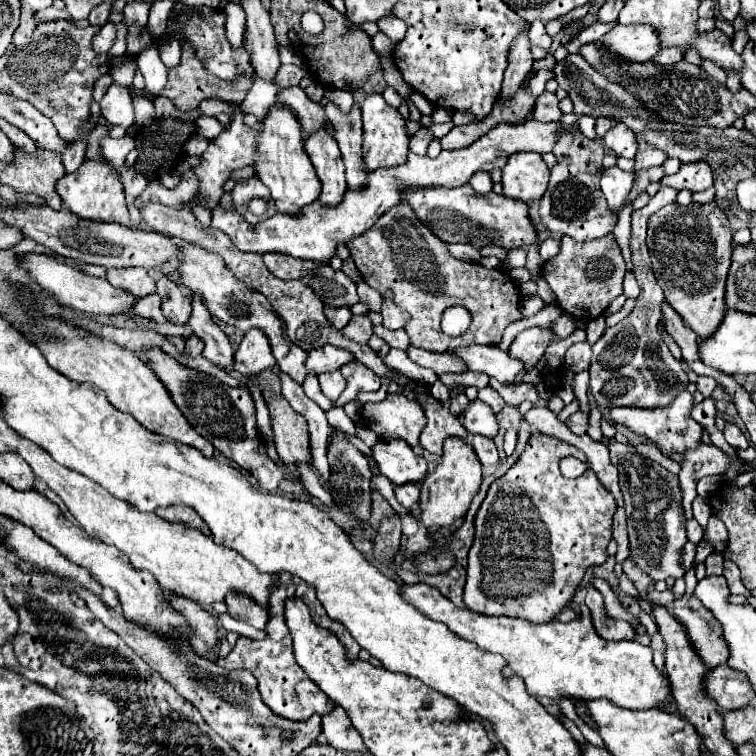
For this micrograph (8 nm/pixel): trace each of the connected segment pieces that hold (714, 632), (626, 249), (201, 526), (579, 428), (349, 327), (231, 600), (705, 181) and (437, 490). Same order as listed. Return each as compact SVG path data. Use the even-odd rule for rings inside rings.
M676 596L672 614L684 626L706 668L716 668L716 664L728 660L728 644L724 644L724 636L720 636L720 624L712 620L712 612L708 612L704 604L694 596Z
M632 203L624 206L619 213L618 222L613 230L613 234L621 249L623 259L626 263L626 270L633 272L634 267L631 260L630 235L631 235L631 215L633 212Z
M172 504L172 508L158 508L156 514L168 522L186 522L198 528L202 534L208 534L208 526L204 524L204 520L200 520L200 516L192 512L192 508L184 508L184 504Z
M576 412L566 420L566 426L574 432L574 434L586 434L588 430L588 414L584 412Z
M362 314L362 316L352 316L352 320L346 324L346 328L342 330L342 334L346 336L346 338L350 338L350 340L354 340L354 342L358 342L358 344L366 344L368 342L368 338L372 336L372 322L370 322L370 318L366 316L366 314Z
M236 594L236 596L228 596L228 600L224 600L228 606L228 614L236 620L242 620L258 630L266 628L268 622L268 612L264 608L260 608L260 604L256 604L254 600L248 600L248 596L244 594Z
M706 162L682 164L676 174L662 178L662 186L676 188L676 190L690 190L690 192L706 190L712 184L714 184L712 168Z
M456 438L444 440L444 454L440 464L422 482L420 522L426 528L432 526L450 528L456 518L462 518L468 512L468 506L476 496L480 482L482 482L482 464L474 448L466 440L456 440Z

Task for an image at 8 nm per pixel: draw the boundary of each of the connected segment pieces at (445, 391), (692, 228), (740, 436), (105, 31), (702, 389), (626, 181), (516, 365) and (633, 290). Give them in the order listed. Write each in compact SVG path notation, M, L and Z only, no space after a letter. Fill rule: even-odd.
M436 380L430 388L432 388L432 396L434 396L434 398L438 398L440 402L444 402L444 404L446 404L446 402L450 400L450 388L448 388L448 386L444 386L440 380Z
M714 202L704 206L664 206L648 218L646 244L666 302L680 314L684 324L696 332L698 340L712 336L728 310L724 288L732 256L732 232L726 214Z
M726 424L726 428L724 428L724 436L726 436L728 444L730 444L732 448L736 448L736 450L744 450L744 448L750 446L746 434L744 434L738 426L734 426L734 424Z
M106 22L106 24L100 28L100 32L96 34L96 38L92 40L94 52L102 52L102 54L106 54L106 52L112 48L114 40L116 40L116 28L114 28L114 24Z
M698 376L696 386L698 386L698 392L700 392L704 398L708 398L708 396L712 394L712 390L714 390L718 384L716 384L712 378L702 378L702 376Z
M612 166L602 172L600 188L602 188L608 204L618 204L618 208L620 208L632 188L632 182L634 182L634 174L624 172L618 166Z
M474 344L468 348L458 348L456 354L470 370L484 372L490 378L496 378L500 384L514 384L516 376L524 370L520 360L512 360L512 356L508 356L508 352L500 350L498 346Z
M626 274L626 278L624 278L624 294L628 296L628 298L636 298L638 296L638 292L640 292L640 288L638 288L638 282L636 282L636 278L634 278L634 274Z

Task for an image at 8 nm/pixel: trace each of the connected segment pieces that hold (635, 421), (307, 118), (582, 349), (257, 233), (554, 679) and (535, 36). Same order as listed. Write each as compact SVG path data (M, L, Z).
M680 392L668 408L612 408L610 410L610 420L628 426L636 434L646 436L652 440L664 454L668 452L684 452L686 448L696 448L702 436L702 426L690 418L692 410L692 394L690 392Z
M300 86L280 90L278 92L278 102L290 106L296 112L304 134L312 134L312 132L324 128L324 104L326 102L324 100L322 102L312 102Z
M578 342L568 348L566 352L566 366L578 374L590 368L590 356L592 356L592 346L588 342Z
M528 120L524 124L512 126L512 124L500 124L492 128L488 134L484 134L474 144L460 148L460 150L442 150L436 158L418 156L414 152L408 152L408 160L402 166L396 168L382 168L368 174L368 184L364 184L362 192L348 190L344 194L344 200L338 206L324 206L318 200L310 206L306 206L296 216L290 214L276 214L260 224L248 224L238 212L226 210L222 206L212 208L212 228L218 228L226 232L234 246L242 252L282 252L290 254L294 258L310 258L310 260L328 260L334 256L338 242L348 242L350 238L356 238L370 230L374 222L392 206L398 206L402 202L400 192L408 188L458 188L470 180L470 176L478 170L490 172L494 168L502 168L510 154L516 152L552 152L556 140L558 140L558 124L556 122L536 122Z
M404 584L402 596L414 604L422 614L432 620L444 622L460 638L474 642L480 650L500 654L506 660L506 674L516 674L526 682L526 690L536 696L548 698L574 698L598 700L608 698L620 708L648 710L662 704L672 704L670 680L666 672L658 670L652 662L652 650L636 640L612 642L596 634L590 610L582 604L582 618L562 624L550 620L548 624L532 624L524 618L484 616L472 610L456 608L436 588L426 584Z
M534 20L532 22L532 26L530 26L530 32L528 32L528 36L530 36L530 44L534 44L534 46L540 46L542 50L550 50L550 46L552 46L552 38L546 34L546 28L544 28L544 22L540 22L540 20Z

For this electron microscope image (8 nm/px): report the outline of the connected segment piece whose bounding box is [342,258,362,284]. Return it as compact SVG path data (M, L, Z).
M346 258L346 260L342 262L342 272L344 272L346 276L350 276L356 284L362 282L362 276L360 276L360 272L358 272L358 268L356 268L356 264L354 264L352 258Z

